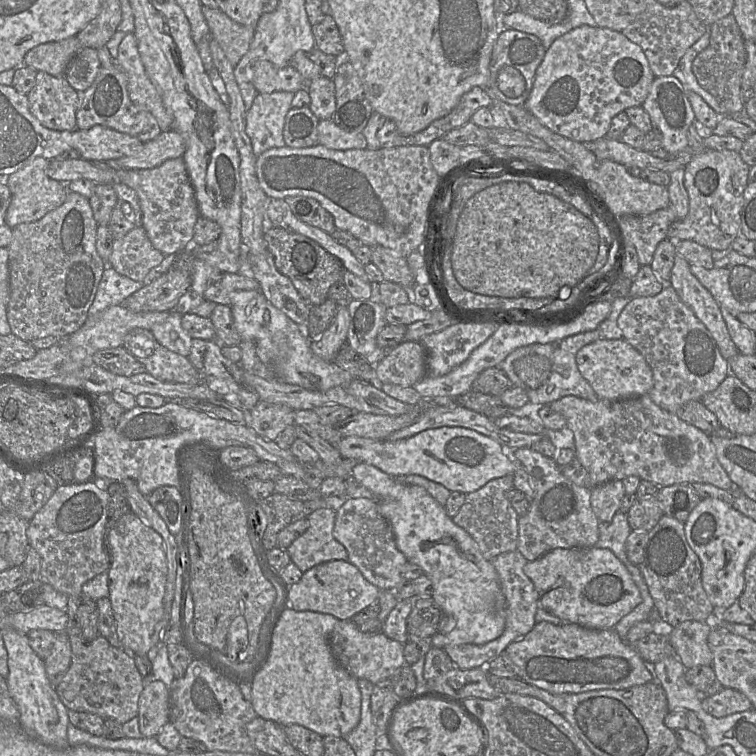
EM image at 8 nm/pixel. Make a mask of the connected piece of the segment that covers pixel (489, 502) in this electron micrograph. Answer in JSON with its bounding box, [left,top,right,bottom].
[452,474,519,560]

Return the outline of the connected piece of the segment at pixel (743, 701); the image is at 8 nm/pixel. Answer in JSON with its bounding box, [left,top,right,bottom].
[702,687,753,718]

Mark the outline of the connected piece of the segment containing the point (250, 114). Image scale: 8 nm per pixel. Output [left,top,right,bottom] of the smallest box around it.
[245,92,293,157]

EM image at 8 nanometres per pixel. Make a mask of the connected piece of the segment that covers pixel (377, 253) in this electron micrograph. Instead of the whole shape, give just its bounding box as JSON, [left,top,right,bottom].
[370,246,415,289]

